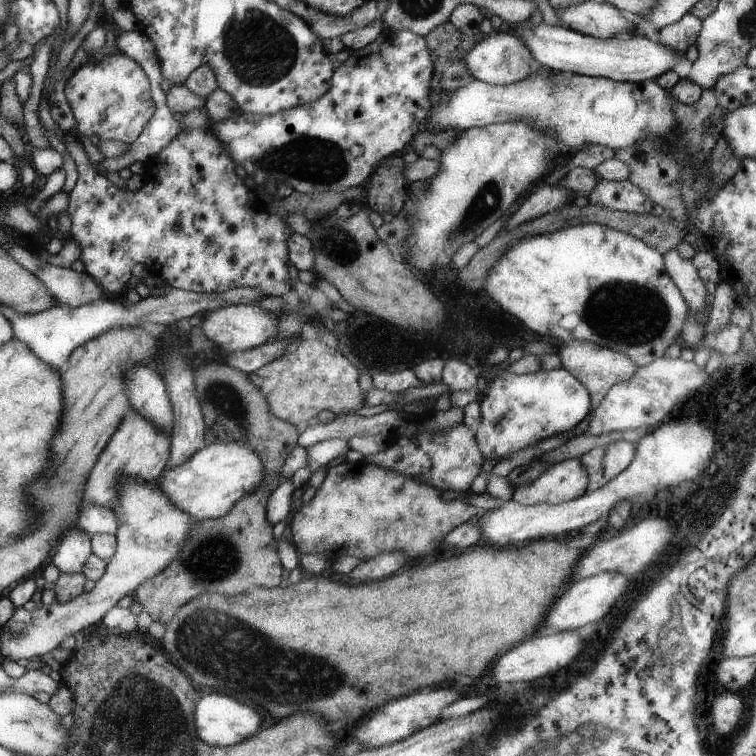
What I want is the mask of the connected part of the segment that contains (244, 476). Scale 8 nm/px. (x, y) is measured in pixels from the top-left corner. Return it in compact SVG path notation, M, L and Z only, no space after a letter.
M238 441L205 445L184 464L164 471L156 484L180 509L201 519L224 517L245 494L253 493L264 481L264 460L251 446Z

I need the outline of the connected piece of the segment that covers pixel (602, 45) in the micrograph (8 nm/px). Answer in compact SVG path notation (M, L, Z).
M530 21L518 24L520 38L527 44L534 59L541 66L559 73L586 75L589 77L606 77L615 81L641 83L653 81L666 71L672 71L675 64L686 58L662 43L652 42L645 36L612 37L597 39L563 26L549 26L540 23L531 32L527 31Z

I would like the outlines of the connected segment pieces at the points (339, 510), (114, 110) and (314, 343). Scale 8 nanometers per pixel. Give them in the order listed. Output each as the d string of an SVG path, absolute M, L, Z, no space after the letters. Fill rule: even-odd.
M364 460L352 463L349 461L336 465L317 488L314 498L303 504L295 513L292 521L293 542L300 555L319 554L331 562L332 558L352 555L360 560L374 558L380 552L400 550L408 558L420 558L443 544L448 534L457 526L478 517L483 510L462 501L441 499L441 491L420 479L400 474L389 468L373 465Z
M114 52L109 56L104 56L103 60L98 63L88 62L88 64L78 69L67 82L65 91L76 116L78 134L81 133L89 138L96 134L100 140L118 139L131 144L146 130L146 126L157 110L150 95L148 76L144 73L142 66L124 52Z
M304 339L300 341L294 351L286 353L279 359L265 364L262 368L250 374L251 381L265 394L272 412L278 418L293 423L298 428L304 428L310 419L316 417L322 410L331 410L334 414L343 415L354 413L366 406L367 393L361 389L358 369L352 365L344 355L332 349L320 339Z

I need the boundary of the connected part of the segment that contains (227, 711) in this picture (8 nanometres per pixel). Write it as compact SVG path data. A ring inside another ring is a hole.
M208 694L198 702L198 736L213 747L237 745L245 738L253 737L262 728L262 716L256 708L246 706L224 694Z

